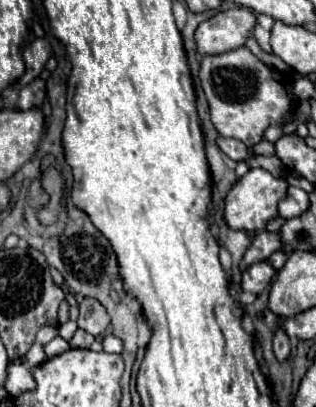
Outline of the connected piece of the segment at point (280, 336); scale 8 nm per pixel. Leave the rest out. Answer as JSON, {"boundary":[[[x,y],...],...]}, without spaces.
{"boundary":[[[277,329],[277,331],[275,331],[273,351],[275,351],[275,357],[277,357],[279,361],[285,361],[285,359],[289,357],[289,351],[291,351],[291,347],[289,347],[289,337],[287,337],[287,333],[285,333],[283,329]]]}

